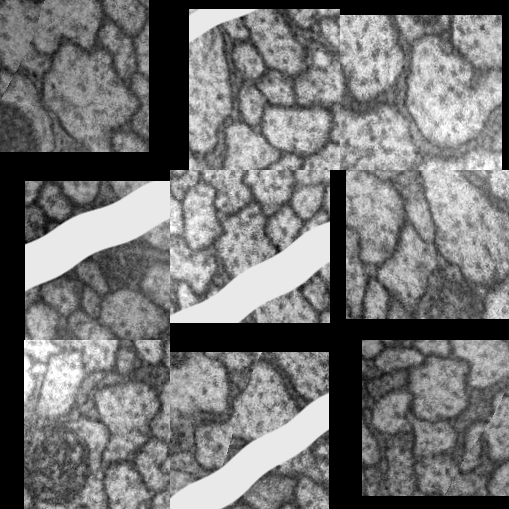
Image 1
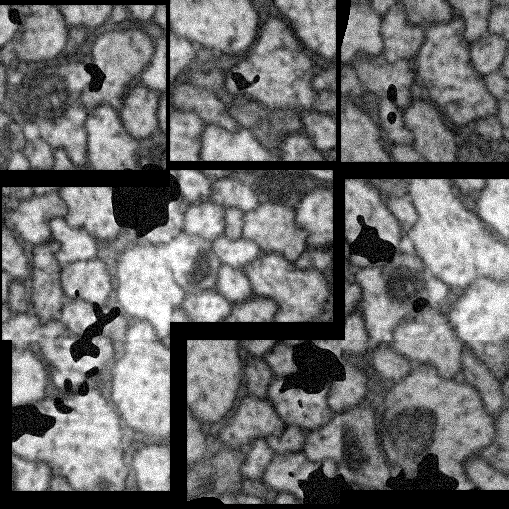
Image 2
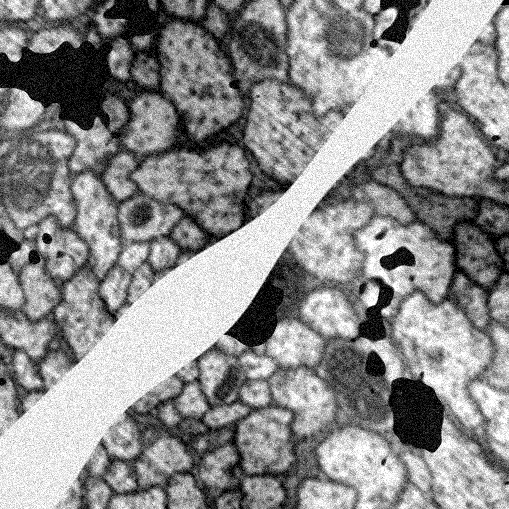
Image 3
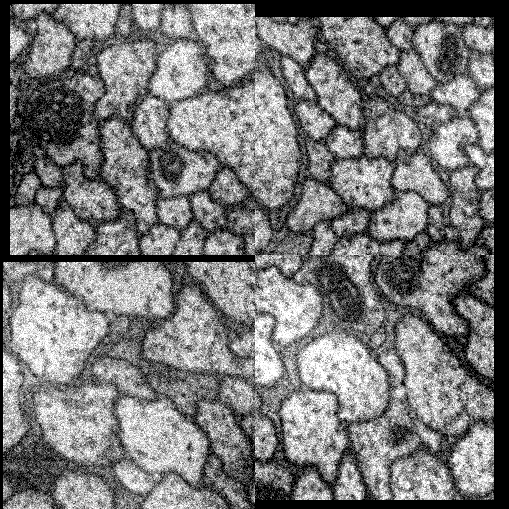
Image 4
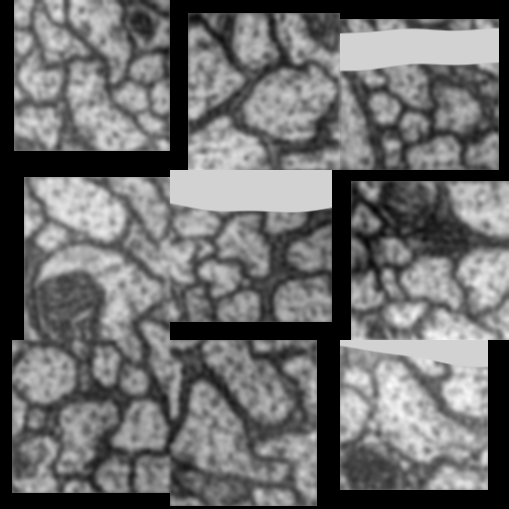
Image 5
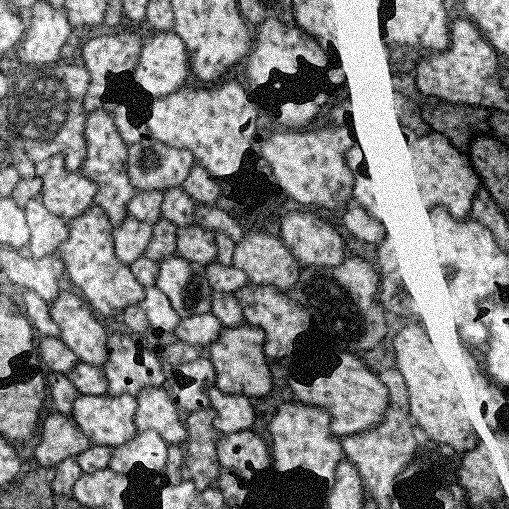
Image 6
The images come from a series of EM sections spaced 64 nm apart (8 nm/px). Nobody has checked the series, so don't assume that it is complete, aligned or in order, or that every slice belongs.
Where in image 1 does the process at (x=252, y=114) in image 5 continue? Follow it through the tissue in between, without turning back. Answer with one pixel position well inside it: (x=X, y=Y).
(x=444, y=96)

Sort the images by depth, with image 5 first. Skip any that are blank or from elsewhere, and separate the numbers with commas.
5, 2, 4, 6, 3, 1

